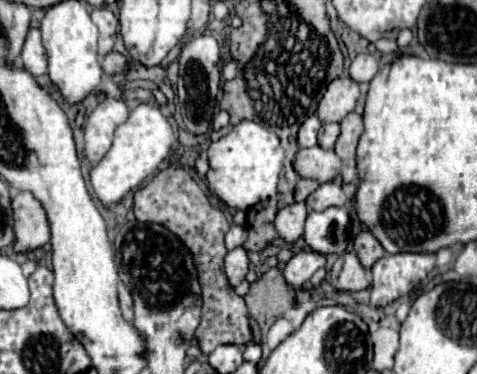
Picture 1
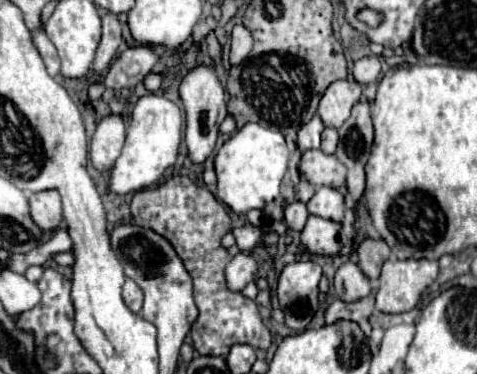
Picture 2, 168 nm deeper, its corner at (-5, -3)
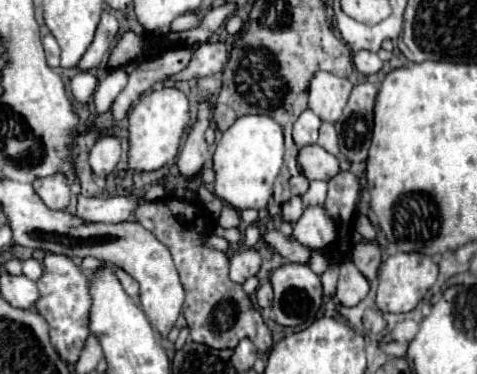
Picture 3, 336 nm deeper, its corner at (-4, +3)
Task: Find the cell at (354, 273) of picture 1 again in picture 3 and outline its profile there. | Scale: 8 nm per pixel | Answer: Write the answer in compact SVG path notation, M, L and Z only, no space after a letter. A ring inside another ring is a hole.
M342 261L340 263L340 281L338 281L336 299L344 307L354 307L368 295L368 289L370 289L368 281L356 269L356 265L352 265L352 261Z

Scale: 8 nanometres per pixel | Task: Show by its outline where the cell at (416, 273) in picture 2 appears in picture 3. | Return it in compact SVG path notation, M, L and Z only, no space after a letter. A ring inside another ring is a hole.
M422 253L390 255L378 271L378 293L376 293L378 309L382 313L412 311L418 305L418 301L426 295L426 291L436 283L436 277L438 277L438 265L428 255L422 255Z

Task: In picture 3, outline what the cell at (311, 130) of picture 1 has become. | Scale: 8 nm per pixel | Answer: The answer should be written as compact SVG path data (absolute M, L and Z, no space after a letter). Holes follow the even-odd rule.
M310 109L302 111L302 115L296 119L294 123L294 143L298 147L304 145L312 145L318 139L318 129L320 129L322 121L318 115L314 115Z

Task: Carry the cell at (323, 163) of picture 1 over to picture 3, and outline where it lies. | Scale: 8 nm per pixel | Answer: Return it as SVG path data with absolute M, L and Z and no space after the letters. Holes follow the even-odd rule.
M320 145L302 147L300 153L298 153L298 165L300 165L302 173L310 181L312 179L328 181L328 179L332 179L340 171L338 159L334 155L330 155L326 149L322 149Z

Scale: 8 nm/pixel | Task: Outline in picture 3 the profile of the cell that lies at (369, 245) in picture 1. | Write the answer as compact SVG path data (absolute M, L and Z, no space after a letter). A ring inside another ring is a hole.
M356 243L350 259L368 281L376 279L380 267L380 247L376 243Z

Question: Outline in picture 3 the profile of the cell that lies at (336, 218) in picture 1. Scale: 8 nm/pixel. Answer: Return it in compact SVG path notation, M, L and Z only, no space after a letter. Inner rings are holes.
M306 207L302 217L294 223L294 239L312 249L328 247L336 237L336 225L326 217L322 207Z

